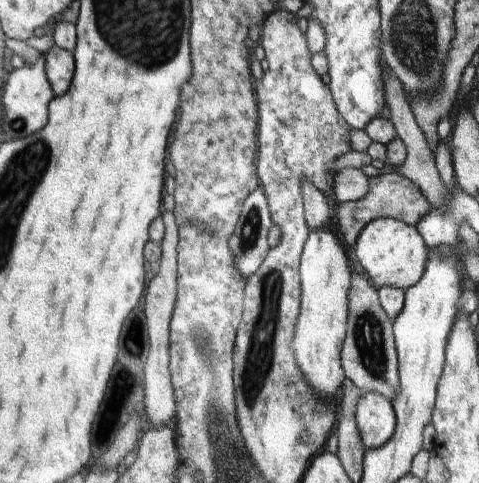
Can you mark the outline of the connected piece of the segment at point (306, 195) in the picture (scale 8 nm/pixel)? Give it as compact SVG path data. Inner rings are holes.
M307 179L301 181L301 196L305 211L305 222L310 230L327 228L330 206L326 196Z

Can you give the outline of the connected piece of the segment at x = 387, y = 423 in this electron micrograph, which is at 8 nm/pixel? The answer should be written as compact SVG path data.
M362 392L355 422L367 450L384 446L394 435L397 424L392 402L377 393Z

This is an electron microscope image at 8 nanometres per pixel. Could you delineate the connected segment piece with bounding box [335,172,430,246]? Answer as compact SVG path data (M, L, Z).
M392 172L382 176L368 177L368 193L364 198L356 201L347 201L338 204L336 208L336 227L340 230L342 240L348 246L357 242L364 226L378 218L392 218L408 225L416 224L425 217L430 210L430 205L424 194L404 176Z

